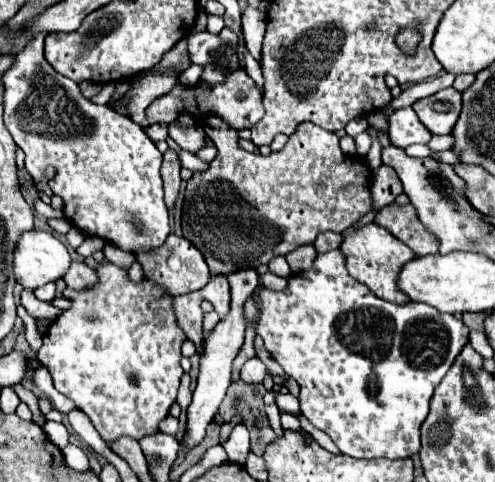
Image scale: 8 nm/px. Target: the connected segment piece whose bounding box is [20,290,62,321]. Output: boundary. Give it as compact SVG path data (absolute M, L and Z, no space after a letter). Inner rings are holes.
M22 290L22 298L20 304L26 308L26 312L35 319L48 319L53 321L62 312L59 308L42 302L38 298L34 298L34 290Z

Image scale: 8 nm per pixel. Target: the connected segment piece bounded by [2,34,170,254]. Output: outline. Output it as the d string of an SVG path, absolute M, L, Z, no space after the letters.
M38 34L20 54L16 54L14 66L4 74L4 124L14 142L26 154L26 170L34 182L42 180L48 166L56 170L50 180L52 194L64 200L64 218L90 236L102 238L126 252L138 254L142 250L156 250L170 234L168 210L162 200L162 154L154 142L144 134L142 126L134 120L118 114L110 106L94 104L84 98L78 84L58 74L44 60L44 34Z

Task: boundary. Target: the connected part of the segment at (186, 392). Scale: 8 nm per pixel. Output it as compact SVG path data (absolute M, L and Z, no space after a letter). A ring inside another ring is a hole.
M184 374L182 376L182 384L180 384L180 390L178 390L178 404L182 410L186 410L190 406L190 400L192 400L192 392L190 392L190 376Z

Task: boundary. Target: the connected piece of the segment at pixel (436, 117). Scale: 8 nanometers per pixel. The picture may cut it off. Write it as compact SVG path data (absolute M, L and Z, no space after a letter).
M454 88L440 90L412 104L414 112L418 114L418 120L432 134L450 134L454 122L458 120L460 106L462 106L462 94Z

